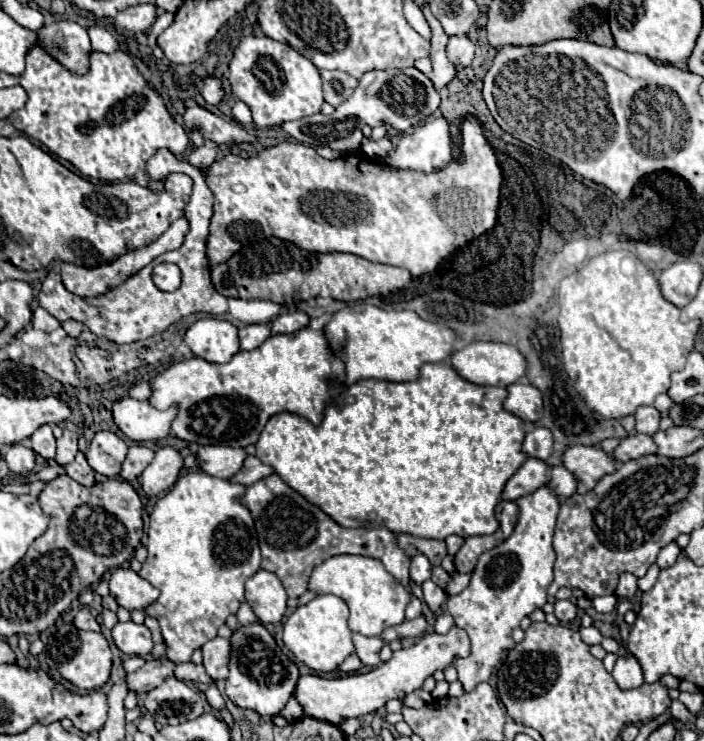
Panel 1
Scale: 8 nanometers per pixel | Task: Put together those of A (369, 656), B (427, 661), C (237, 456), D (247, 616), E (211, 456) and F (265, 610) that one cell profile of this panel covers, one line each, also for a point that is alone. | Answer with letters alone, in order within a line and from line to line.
A
B
C E
D
F

